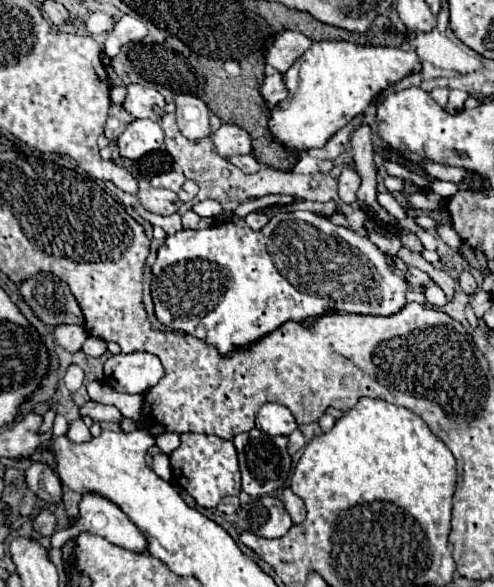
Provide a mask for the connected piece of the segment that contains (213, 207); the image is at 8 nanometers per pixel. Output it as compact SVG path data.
M202 200L192 210L196 214L200 214L200 216L210 216L210 218L216 218L216 216L220 216L224 212L224 208L220 206L220 202L212 202L212 200Z

